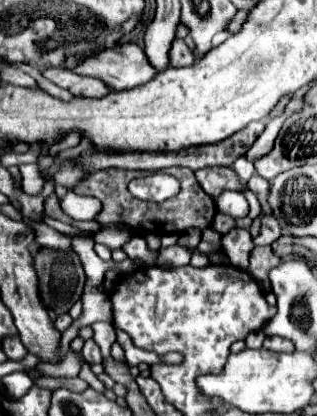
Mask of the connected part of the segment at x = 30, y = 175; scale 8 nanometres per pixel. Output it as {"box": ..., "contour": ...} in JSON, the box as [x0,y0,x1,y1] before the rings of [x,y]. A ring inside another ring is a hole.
{"box":[19,163,45,195],"contour":[[[31,163],[31,165],[21,165],[19,169],[21,169],[21,177],[23,177],[23,181],[21,181],[23,191],[29,193],[29,195],[39,195],[45,181],[41,179],[41,175],[39,175],[39,171],[37,171],[37,165],[35,165],[35,163]]]}

